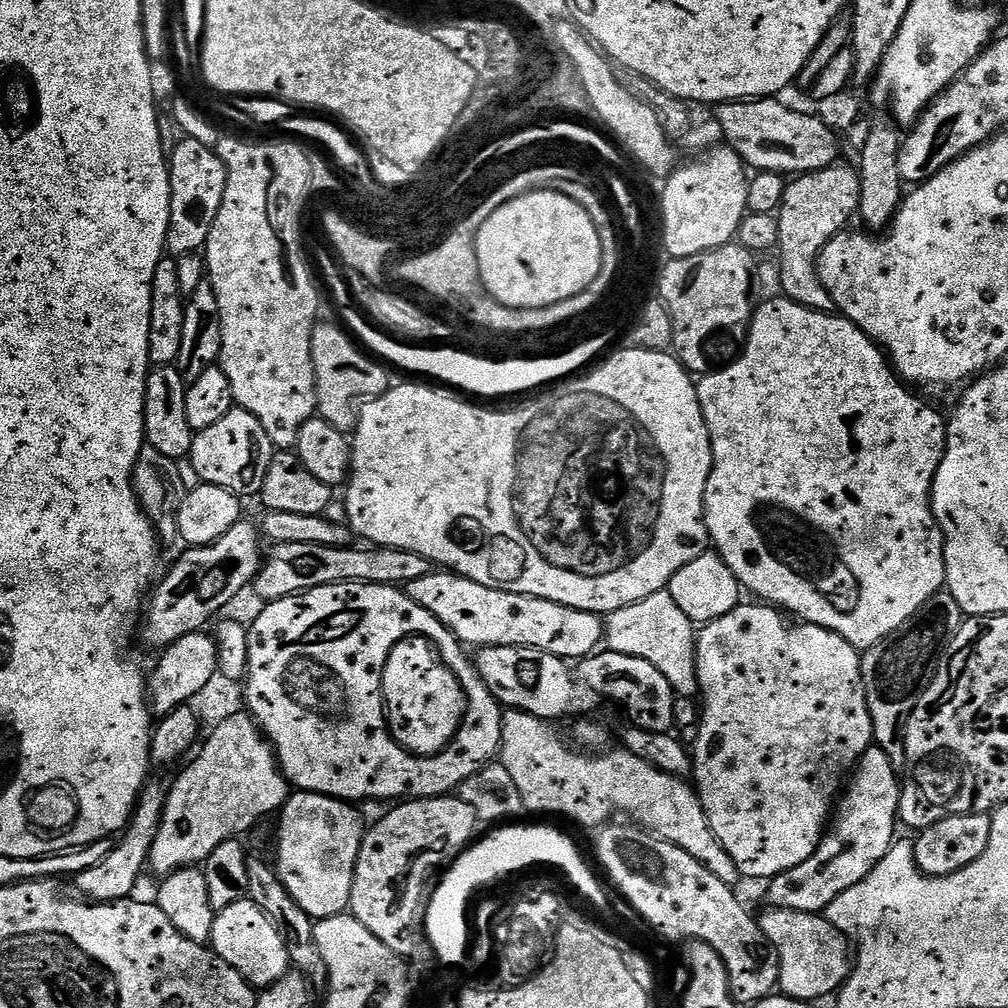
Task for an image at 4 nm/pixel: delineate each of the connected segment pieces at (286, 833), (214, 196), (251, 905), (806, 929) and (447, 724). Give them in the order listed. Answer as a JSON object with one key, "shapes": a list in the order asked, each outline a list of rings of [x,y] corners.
{"shapes":[[[[296,790],[278,813],[280,845],[274,869],[290,898],[313,921],[343,916],[352,903],[354,870],[366,831],[366,824],[352,808],[347,800]]],[[[184,138],[181,141],[168,156],[170,222],[166,248],[176,258],[191,252],[199,253],[207,245],[210,230],[214,230],[214,218],[218,218],[218,210],[222,210],[228,181],[228,168],[215,148],[197,140]]],[[[249,898],[234,902],[234,906],[226,906],[226,910],[216,913],[210,947],[256,990],[269,988],[290,971],[283,934],[276,929],[272,918]]],[[[769,907],[768,912],[759,913],[758,923],[764,939],[776,951],[780,963],[779,991],[789,996],[791,1000],[820,1000],[823,996],[839,993],[854,967],[853,957],[850,955],[849,941],[829,921],[827,915],[815,912],[795,912],[785,908]]],[[[412,642],[406,646],[398,646],[396,652],[392,654],[392,660],[386,668],[386,700],[390,702],[390,712],[392,712],[392,724],[394,724],[394,732],[400,738],[400,746],[408,748],[408,756],[410,760],[436,760],[442,754],[442,750],[446,750],[446,746],[450,742],[448,736],[452,734],[458,716],[462,712],[462,708],[469,711],[469,696],[466,686],[461,680],[460,672],[456,668],[450,666],[448,662],[444,662],[442,666],[438,664],[438,658],[434,658],[430,646],[426,646],[423,642]]]]}

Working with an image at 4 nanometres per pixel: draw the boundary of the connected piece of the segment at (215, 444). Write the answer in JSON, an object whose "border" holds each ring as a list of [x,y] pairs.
{"border":[[[236,406],[226,414],[226,418],[193,435],[190,461],[197,481],[222,486],[222,490],[230,490],[236,496],[247,498],[255,497],[262,490],[273,455],[274,449],[266,430],[262,430],[262,422],[258,422],[258,418],[254,418],[254,414],[245,408]]]}

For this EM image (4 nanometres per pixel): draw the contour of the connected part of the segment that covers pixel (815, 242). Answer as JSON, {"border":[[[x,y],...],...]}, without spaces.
{"border":[[[837,162],[830,168],[817,172],[806,172],[797,175],[784,189],[784,197],[780,203],[780,211],[776,216],[779,230],[778,257],[780,256],[780,288],[787,299],[798,302],[798,306],[806,306],[819,312],[836,312],[834,298],[822,286],[818,271],[818,257],[821,250],[836,236],[845,231],[848,224],[860,211],[860,174],[855,167],[843,168]]]}

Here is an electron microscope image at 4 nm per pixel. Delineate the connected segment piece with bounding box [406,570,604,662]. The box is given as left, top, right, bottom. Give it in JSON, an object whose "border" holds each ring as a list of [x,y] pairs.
{"border":[[[434,570],[407,584],[406,591],[422,610],[430,610],[442,626],[449,628],[461,644],[473,644],[476,650],[498,646],[540,648],[562,661],[579,662],[593,655],[604,640],[604,620],[597,613],[574,610],[546,598],[494,590],[451,570]]]}

